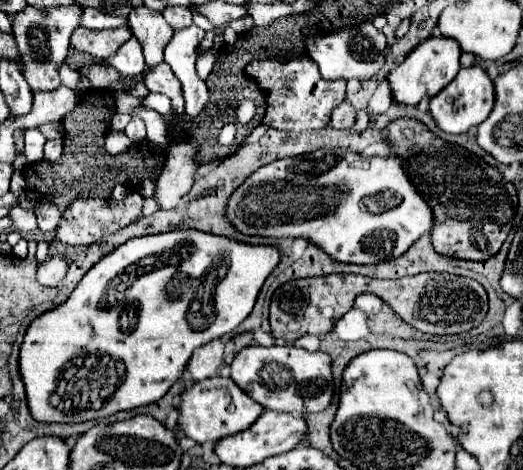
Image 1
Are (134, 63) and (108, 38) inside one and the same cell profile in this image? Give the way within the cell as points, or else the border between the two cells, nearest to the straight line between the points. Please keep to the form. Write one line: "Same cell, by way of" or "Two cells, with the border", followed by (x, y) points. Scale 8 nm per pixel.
Two cells, with the border (100, 62), (102, 59), (115, 55), (116, 51), (118, 51), (118, 49), (122, 45), (124, 45), (126, 41), (129, 41), (133, 36)

